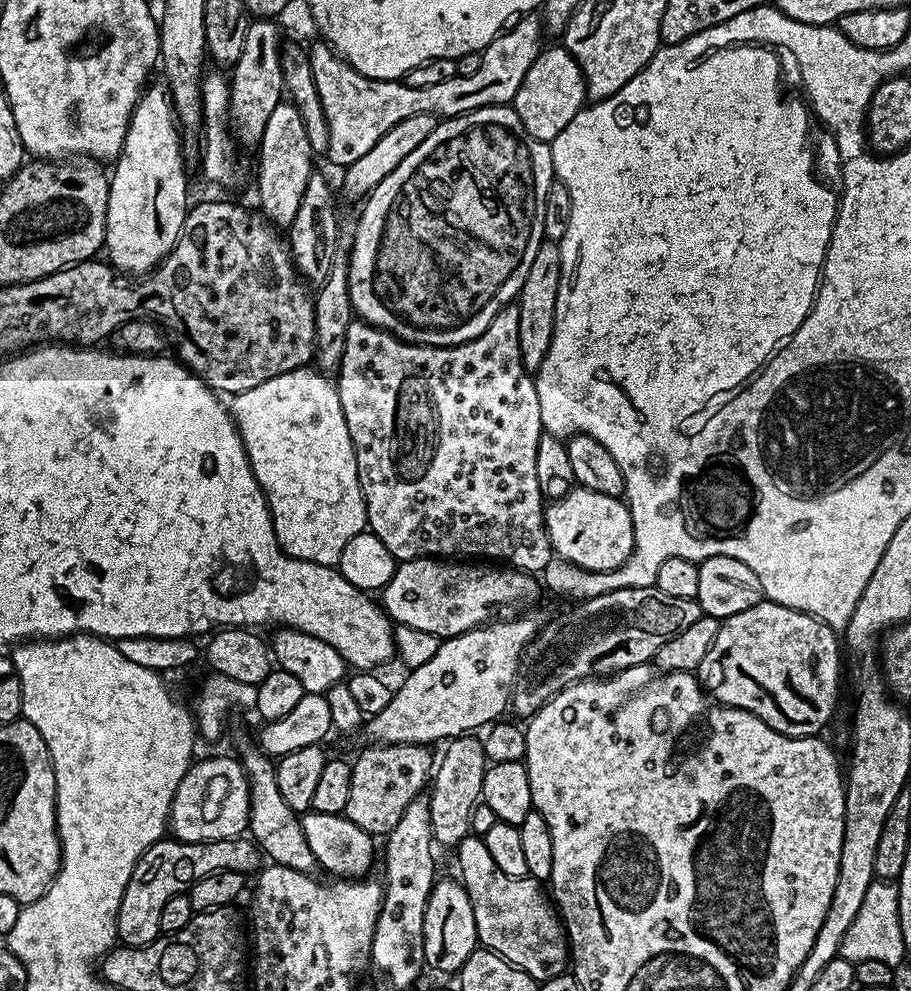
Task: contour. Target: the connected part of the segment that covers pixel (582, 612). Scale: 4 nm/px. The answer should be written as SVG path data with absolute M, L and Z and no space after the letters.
M654 586L610 590L610 594L583 601L573 612L558 617L550 624L545 623L540 629L539 637L528 645L520 675L512 687L511 715L530 718L539 708L546 706L550 698L554 698L563 688L568 688L577 680L612 676L630 666L655 661L659 648L682 630L694 626L701 615L700 604L696 599L670 598L670 594L662 594L662 590Z

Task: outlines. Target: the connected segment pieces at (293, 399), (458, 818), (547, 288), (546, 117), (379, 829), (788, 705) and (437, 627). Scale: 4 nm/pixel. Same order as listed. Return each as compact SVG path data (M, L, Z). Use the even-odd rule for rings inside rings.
M315 367L295 368L251 390L235 393L231 397L232 404L230 400L230 411L254 478L258 478L258 486L264 492L280 548L295 560L330 568L339 565L346 542L368 528L368 507L358 482L356 455L342 414L342 402L336 384L328 380L331 379Z
M475 735L457 736L447 741L444 757L439 757L438 767L430 780L430 791L426 799L430 806L432 838L437 845L459 844L463 836L469 835L472 826L472 811L482 800L482 782L486 771L484 741Z
M545 240L540 245L534 262L530 262L530 271L526 273L526 282L518 297L518 346L522 350L522 362L525 373L534 374L542 366L550 338L554 334L554 314L558 306L558 286L560 285L560 245L554 240Z
M563 46L545 47L540 57L526 70L526 78L522 78L522 86L518 86L518 94L513 98L511 107L515 108L522 126L534 138L551 142L570 126L570 118L585 107L584 75L571 54Z
M422 744L368 746L357 760L351 761L350 798L346 801L343 815L354 822L354 826L362 826L362 830L366 830L374 838L387 837L394 826L398 826L402 814L406 814L406 806L418 799L429 783L434 756L432 760L428 752L431 751Z
M765 598L759 604L750 606L750 610L742 610L742 614L729 616L721 623L718 638L714 638L714 646L710 646L706 658L702 658L698 669L698 679L711 699L713 696L721 705L741 708L762 718L762 722L766 722L766 726L770 726L775 732L781 732L784 736L820 736L823 728L832 720L832 711L836 708L836 695L840 692L840 648L842 652L841 641L829 624L822 623L810 614L775 604L773 600Z
M421 558L397 563L396 573L382 590L382 607L388 619L397 625L405 624L414 630L426 630L447 638L479 628L489 623L499 608L524 604L539 592L542 588L537 577L517 572L515 568L485 566L480 562L453 562L448 558Z

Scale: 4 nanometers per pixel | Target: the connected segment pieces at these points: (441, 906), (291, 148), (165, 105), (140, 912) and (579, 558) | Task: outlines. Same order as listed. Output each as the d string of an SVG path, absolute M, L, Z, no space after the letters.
M437 879L436 885L430 890L430 898L426 902L426 918L424 919L424 962L429 969L436 972L459 973L460 968L470 958L470 954L476 951L478 941L476 939L476 923L474 922L474 906L470 906L470 898L466 894L464 885L459 879Z
M281 102L274 106L270 119L266 121L266 130L262 130L258 151L260 165L256 168L256 192L260 195L259 211L277 229L286 230L294 222L294 214L298 214L302 190L306 190L306 182L314 171L310 138L306 138L306 126L303 125L302 116L298 114L295 104Z
M149 87L147 91L141 95L140 101L136 103L136 108L132 112L132 121L128 124L128 133L124 139L124 145L119 156L114 161L114 167L111 169L110 179L108 182L108 205L106 206L106 234L104 235L103 251L108 252L106 255L107 263L111 264L117 272L125 274L147 274L170 254L172 247L178 242L178 234L182 230L182 222L190 207L190 199L188 200L188 178L184 174L184 156L182 151L182 136L178 131L176 123L176 114L172 111L172 101L166 95L165 89Z
M244 834L230 837L229 840L202 841L193 844L175 838L159 840L158 843L148 847L146 854L142 854L122 894L116 919L116 935L119 943L130 948L141 948L158 939L162 935L160 923L166 902L170 902L170 898L187 893L188 889L194 886L194 882L206 878L206 874L214 874L218 870L252 874L261 867L261 864L262 853L257 848L255 840Z
M576 486L560 500L551 501L544 509L544 525L552 543L552 551L557 557L570 561L575 568L585 568L588 572L613 572L630 558L636 547L636 535L632 525L632 515L627 503L621 497L610 494L594 494L594 490Z

